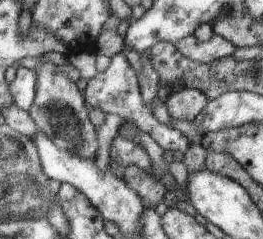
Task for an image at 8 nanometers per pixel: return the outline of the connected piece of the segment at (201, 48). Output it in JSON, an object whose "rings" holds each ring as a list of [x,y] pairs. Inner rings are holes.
{"rings":[[[213,34],[209,41],[203,41],[203,43],[191,35],[175,42],[174,45],[181,55],[198,63],[210,63],[223,57],[231,57],[237,49],[233,43],[216,34]]]}

